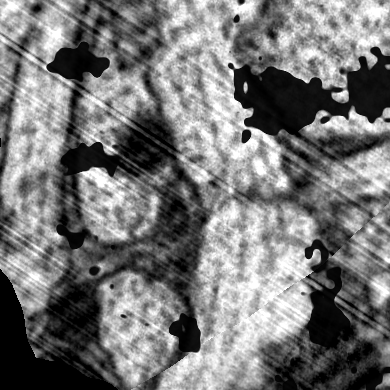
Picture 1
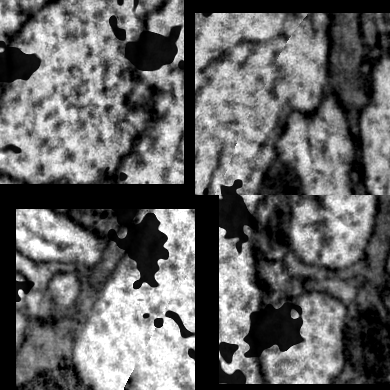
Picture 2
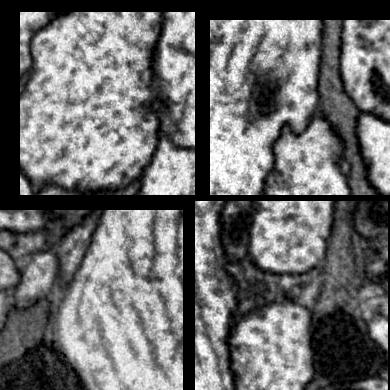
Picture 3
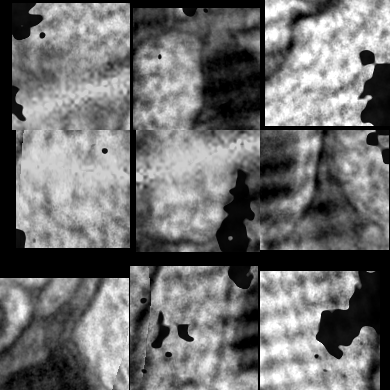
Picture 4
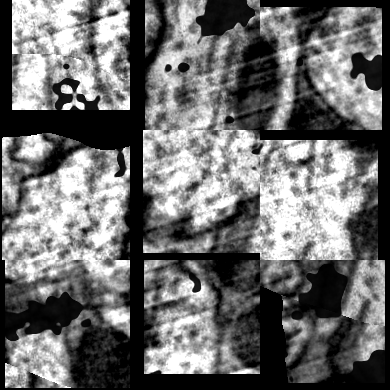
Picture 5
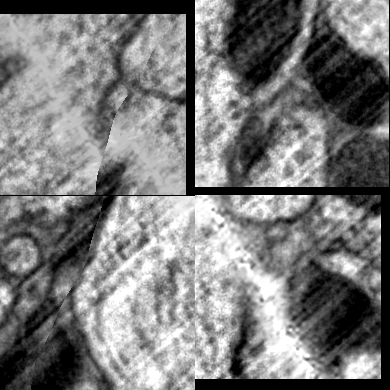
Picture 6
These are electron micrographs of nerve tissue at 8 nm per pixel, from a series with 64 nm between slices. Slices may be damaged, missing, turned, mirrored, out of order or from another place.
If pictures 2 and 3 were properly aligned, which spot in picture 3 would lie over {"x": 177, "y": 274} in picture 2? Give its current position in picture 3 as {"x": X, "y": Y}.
{"x": 156, "y": 240}

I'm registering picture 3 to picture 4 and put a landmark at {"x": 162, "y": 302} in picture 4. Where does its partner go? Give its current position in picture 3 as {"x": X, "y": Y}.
{"x": 168, "y": 68}

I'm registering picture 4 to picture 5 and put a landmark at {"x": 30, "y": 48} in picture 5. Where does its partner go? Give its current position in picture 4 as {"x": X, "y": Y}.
{"x": 275, "y": 290}

